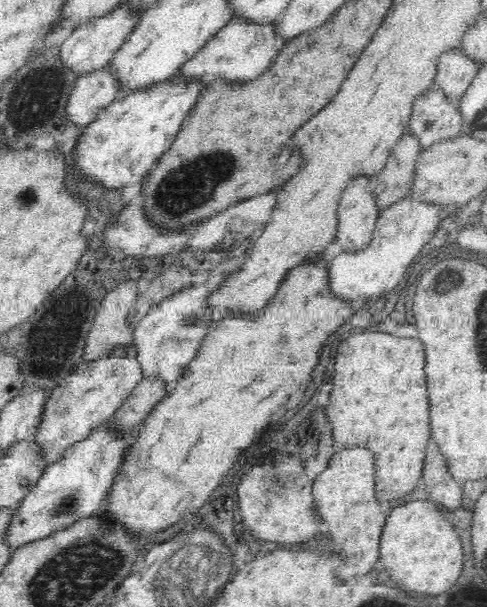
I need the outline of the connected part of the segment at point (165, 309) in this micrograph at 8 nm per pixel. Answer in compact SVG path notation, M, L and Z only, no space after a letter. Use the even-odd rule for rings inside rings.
M223 272L217 278L211 278L207 284L204 282L190 284L181 291L171 294L169 298L157 303L147 314L144 319L137 320L132 326L132 346L136 355L134 359L141 367L141 376L143 381L162 382L170 390L172 386L180 379L181 373L197 354L199 345L209 330L211 324L195 324L195 326L184 326L184 320L201 314L202 306L206 301L206 296L213 289L213 284L217 280L221 281L227 276Z

